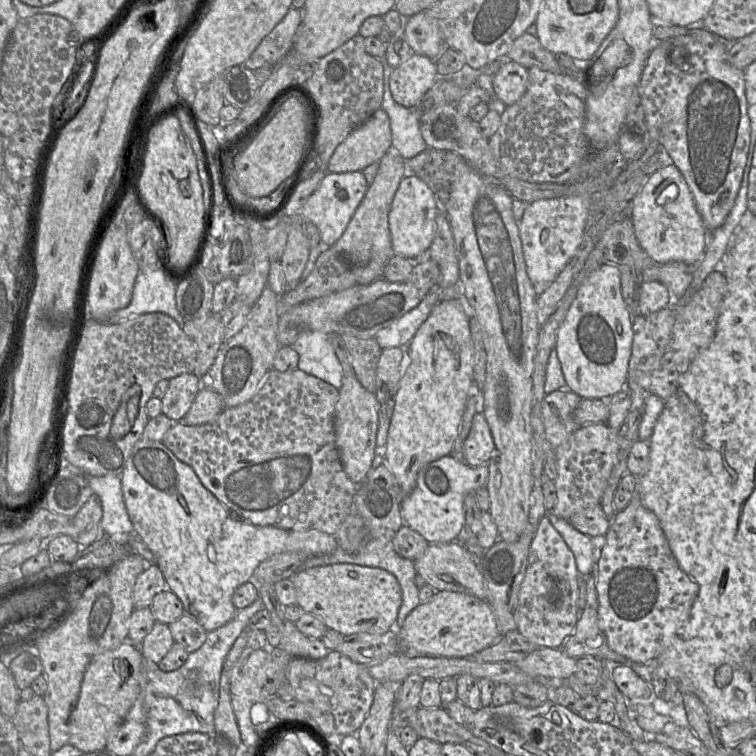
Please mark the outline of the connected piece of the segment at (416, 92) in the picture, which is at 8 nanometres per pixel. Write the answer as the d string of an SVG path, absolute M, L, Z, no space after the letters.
M413 53L392 70L389 79L390 92L396 103L410 108L423 98L437 78L435 60Z

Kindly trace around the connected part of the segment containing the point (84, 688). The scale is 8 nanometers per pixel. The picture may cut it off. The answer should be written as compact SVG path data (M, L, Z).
M128 640L93 657L84 672L78 703L70 717L69 744L84 753L106 751L111 734L122 723L140 693L142 667L139 646Z

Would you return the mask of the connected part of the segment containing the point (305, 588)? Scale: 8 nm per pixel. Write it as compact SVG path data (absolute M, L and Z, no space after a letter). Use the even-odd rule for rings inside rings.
M337 563L298 571L290 579L295 586L297 604L344 636L383 634L395 628L402 590L397 578L382 568Z

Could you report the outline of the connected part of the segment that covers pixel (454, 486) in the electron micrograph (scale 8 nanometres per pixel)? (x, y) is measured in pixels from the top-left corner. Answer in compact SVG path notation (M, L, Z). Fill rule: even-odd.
M451 454L427 464L419 471L414 489L401 503L404 524L421 534L429 544L457 541L465 525L465 498L486 486L488 477L488 464L471 467Z

